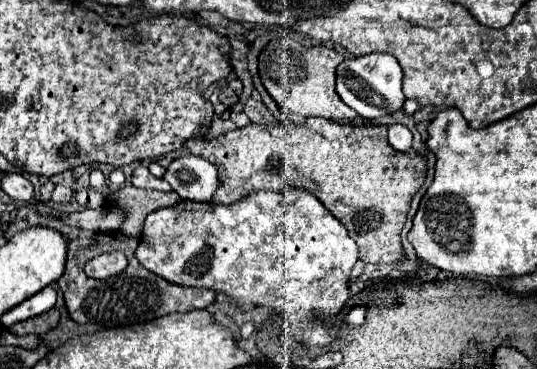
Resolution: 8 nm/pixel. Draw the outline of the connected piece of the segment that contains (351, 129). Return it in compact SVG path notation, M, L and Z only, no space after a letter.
M308 118L304 124L294 124L294 126L282 126L282 124L248 124L246 128L238 128L238 130L232 130L232 132L226 132L218 138L192 138L192 140L186 140L184 142L184 148L188 148L190 154L194 156L202 156L206 158L208 162L212 162L216 168L218 168L218 180L220 180L220 186L212 198L214 204L232 204L252 192L258 192L258 190L280 190L280 188L304 188L308 192L312 192L346 228L348 228L348 234L352 236L352 240L356 242L358 246L358 258L362 262L398 262L404 258L404 248L402 248L402 242L400 242L400 232L404 228L404 222L406 222L406 214L410 210L410 202L414 198L414 194L420 190L420 186L424 184L424 176L426 176L426 160L424 156L416 154L414 150L408 150L408 152L396 152L390 144L388 144L388 136L386 136L386 126L352 126L352 124L340 124L340 122L332 122L332 120L324 120L324 118Z

